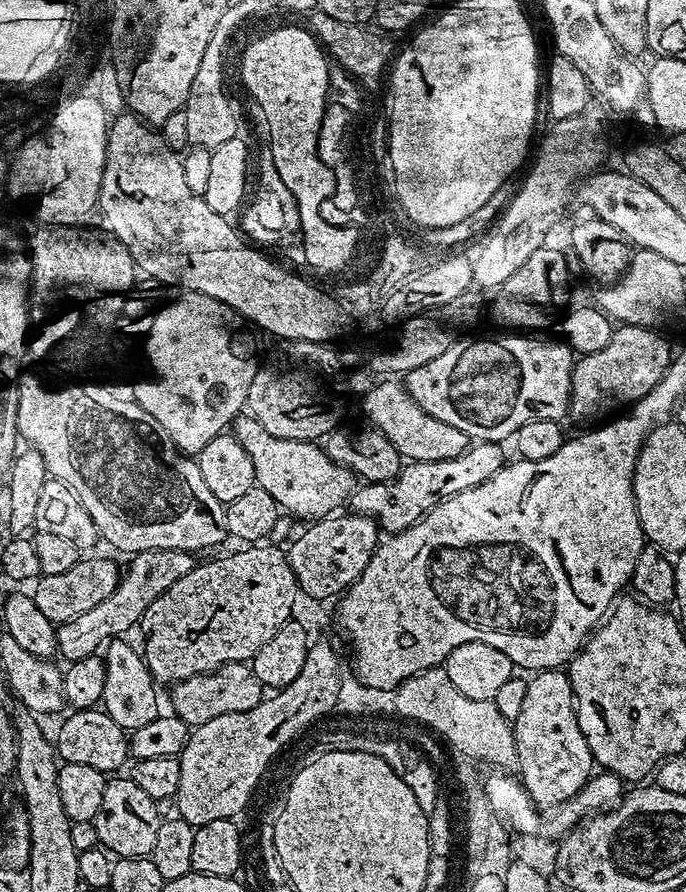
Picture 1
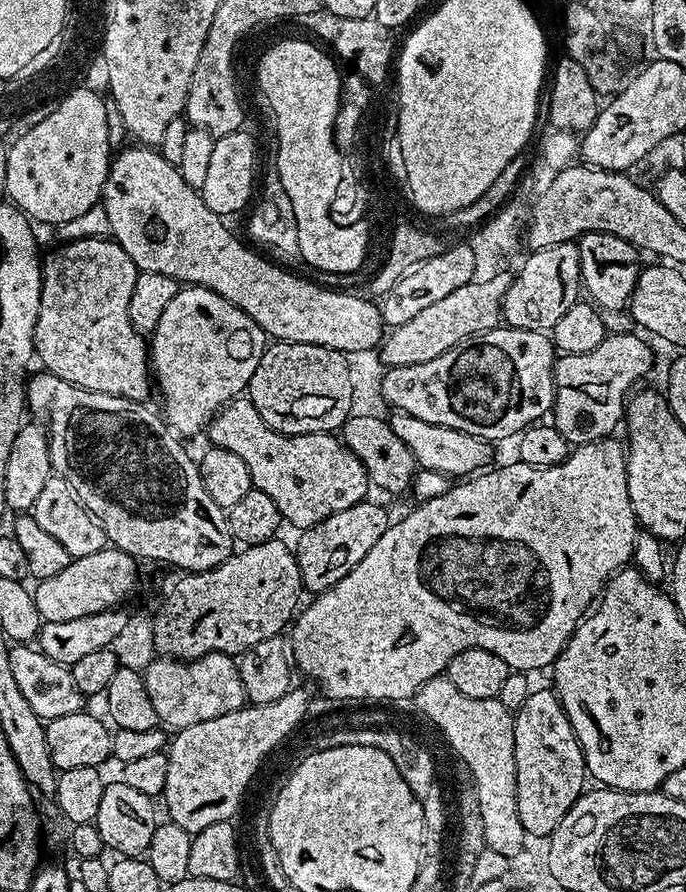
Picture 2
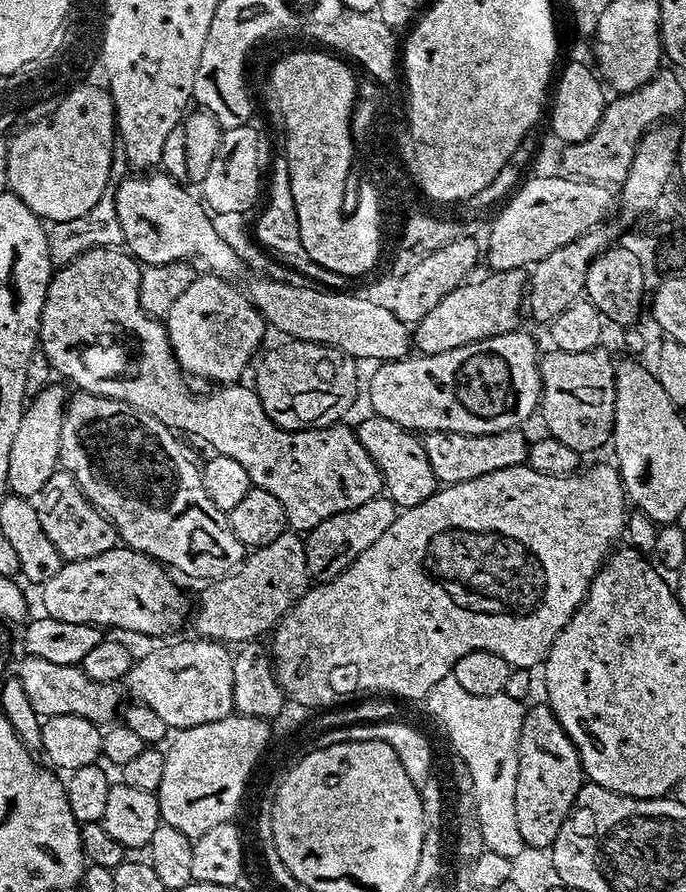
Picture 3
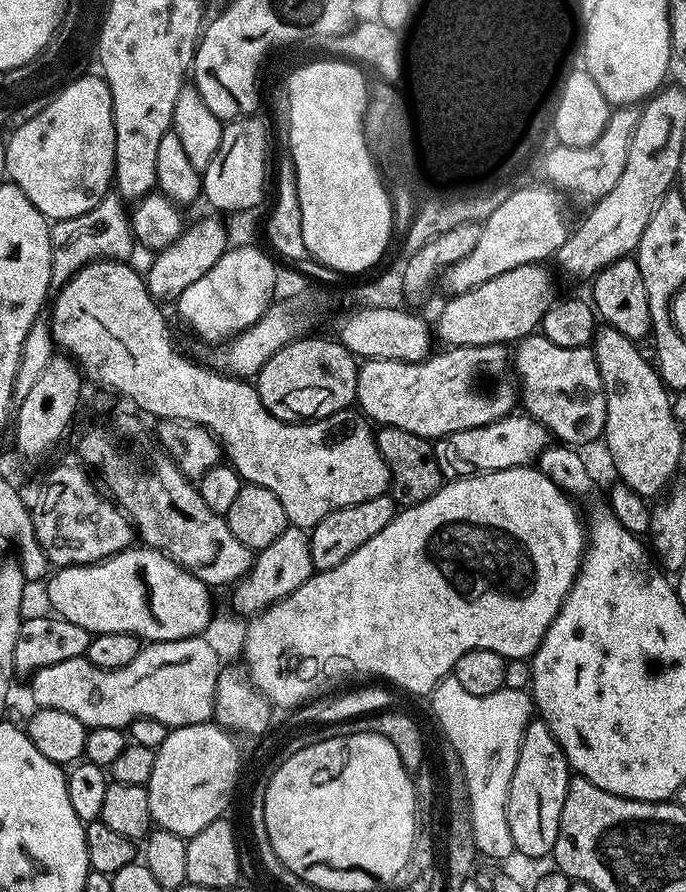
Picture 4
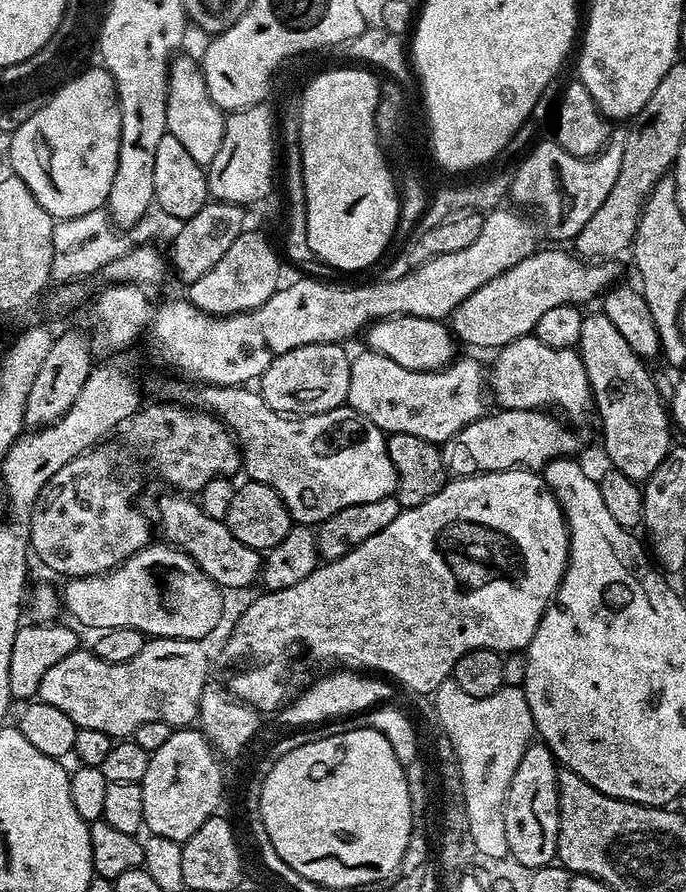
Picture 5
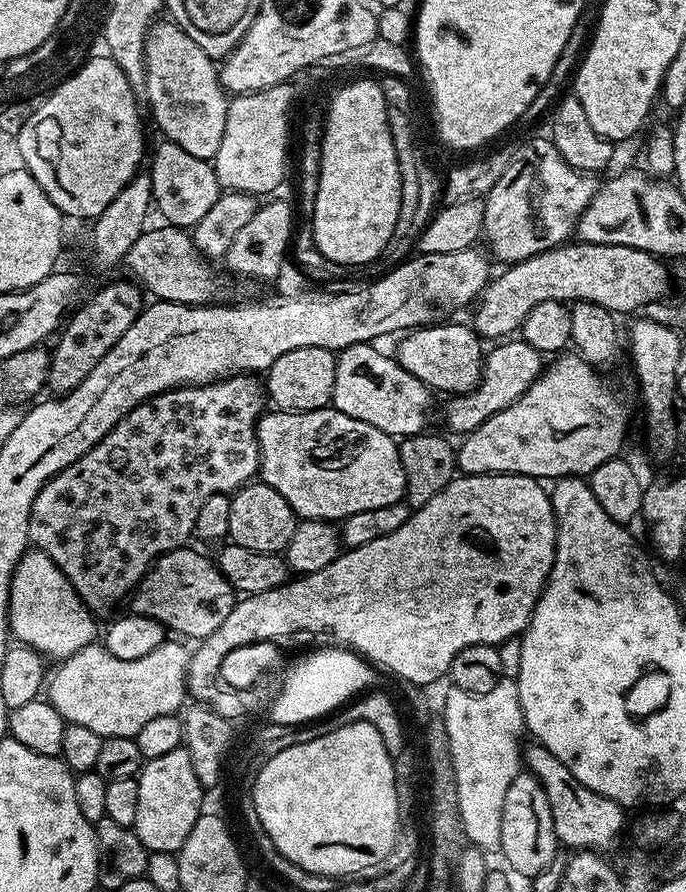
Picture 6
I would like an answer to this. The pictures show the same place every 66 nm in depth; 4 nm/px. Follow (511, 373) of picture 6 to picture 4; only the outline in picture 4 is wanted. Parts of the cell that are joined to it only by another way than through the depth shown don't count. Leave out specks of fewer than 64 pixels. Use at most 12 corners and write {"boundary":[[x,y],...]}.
{"boundary":[[543,334],[514,348],[523,411],[559,443],[592,444],[606,394],[591,347]]}

